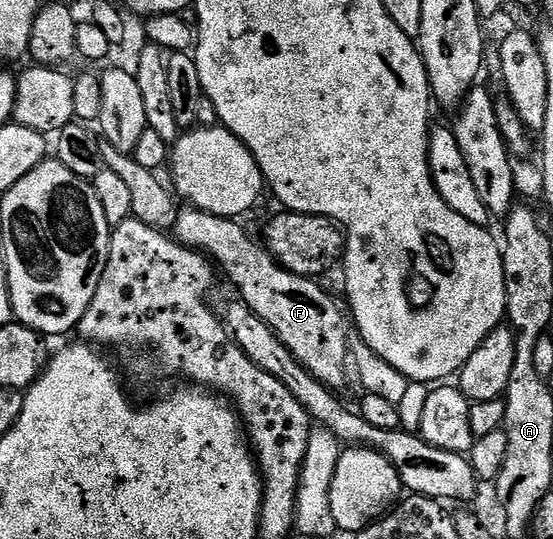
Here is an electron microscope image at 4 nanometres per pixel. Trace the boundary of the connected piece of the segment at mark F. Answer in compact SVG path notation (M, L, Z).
M178 209L177 241L204 252L241 289L240 301L250 307L274 331L298 361L325 387L341 392L345 386L345 365L351 362L351 335L345 331L347 314L320 286L321 282L293 275L273 258L260 241L249 238L240 221L220 218L211 212Z

